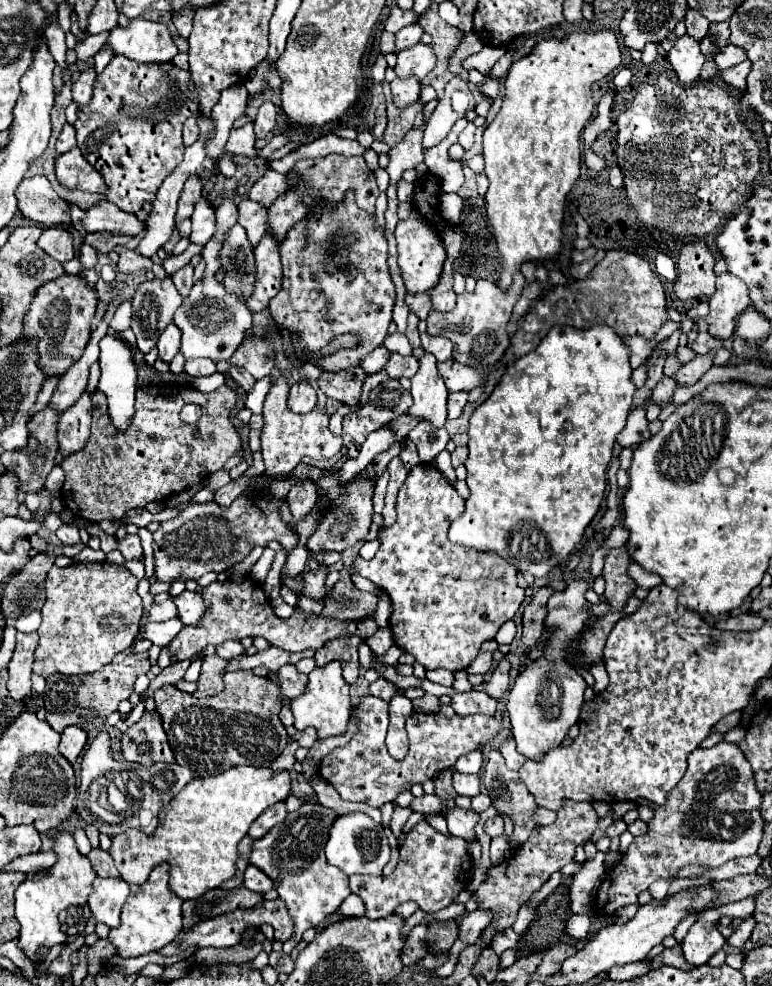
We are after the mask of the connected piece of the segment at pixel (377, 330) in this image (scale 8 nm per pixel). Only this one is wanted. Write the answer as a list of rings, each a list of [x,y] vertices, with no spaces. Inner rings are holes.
[[[350,189],[342,203],[336,207],[330,205],[330,209],[322,209],[312,213],[310,217],[304,217],[298,221],[288,233],[284,243],[280,245],[282,265],[284,265],[284,279],[282,279],[282,291],[270,301],[270,317],[278,331],[292,331],[300,337],[300,341],[306,347],[306,355],[310,363],[316,367],[322,367],[324,371],[342,371],[350,367],[358,367],[362,357],[368,355],[372,349],[382,345],[384,337],[388,335],[388,325],[392,321],[392,309],[396,301],[394,283],[388,273],[388,249],[386,249],[386,237],[382,229],[374,227],[376,215],[366,213],[356,205],[354,191]],[[344,333],[356,333],[358,345],[338,349],[332,355],[322,357],[320,351],[332,343],[334,337]]]

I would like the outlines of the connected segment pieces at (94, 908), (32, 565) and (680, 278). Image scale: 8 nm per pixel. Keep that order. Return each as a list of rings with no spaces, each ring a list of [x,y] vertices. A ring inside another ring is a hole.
[[[94,879],[94,891],[88,897],[88,907],[96,921],[108,927],[120,925],[120,909],[128,897],[128,883],[124,879]]]
[[[48,545],[46,553],[34,555],[22,571],[18,571],[6,585],[2,597],[2,613],[6,625],[30,609],[42,609],[44,605],[44,579],[48,569],[54,565],[54,559],[60,555],[60,547]]]
[[[704,241],[684,245],[676,261],[676,297],[680,301],[710,297],[714,293],[714,265],[716,259]]]

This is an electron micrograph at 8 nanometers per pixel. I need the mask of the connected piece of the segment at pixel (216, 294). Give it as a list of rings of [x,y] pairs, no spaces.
[[[226,197],[220,205],[218,205],[218,229],[212,237],[212,245],[216,245],[216,249],[203,249],[202,258],[206,262],[204,277],[194,283],[190,295],[184,299],[184,303],[180,305],[180,309],[174,313],[174,323],[180,327],[182,331],[182,353],[186,359],[196,359],[196,357],[210,357],[214,361],[218,359],[230,359],[232,353],[236,351],[236,347],[242,343],[244,339],[244,331],[250,330],[252,327],[252,312],[244,301],[240,301],[240,297],[226,293],[226,289],[222,287],[222,283],[218,283],[214,276],[220,268],[220,245],[228,233],[228,229],[238,221],[238,205],[232,197]]]

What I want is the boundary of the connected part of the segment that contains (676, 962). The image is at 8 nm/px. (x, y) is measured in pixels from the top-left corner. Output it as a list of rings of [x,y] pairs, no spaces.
[[[676,945],[674,949],[664,949],[664,961],[666,961],[668,965],[672,965],[672,967],[678,967],[678,969],[684,969],[684,965],[688,965],[686,959],[682,957],[680,945]]]

